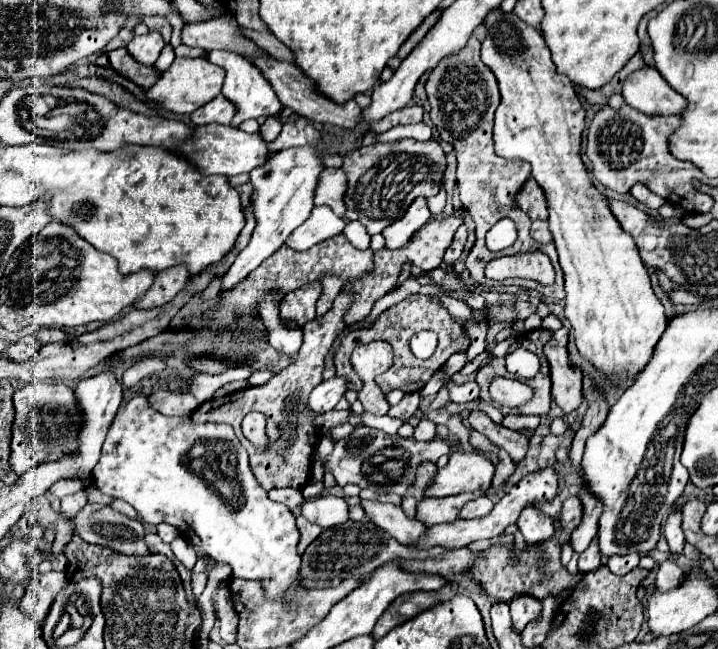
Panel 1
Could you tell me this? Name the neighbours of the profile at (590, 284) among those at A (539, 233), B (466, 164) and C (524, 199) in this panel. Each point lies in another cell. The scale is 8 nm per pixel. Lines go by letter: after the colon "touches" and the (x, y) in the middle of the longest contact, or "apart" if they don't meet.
A: touches (550, 230)
B: touches (497, 106)
C: touches (543, 195)

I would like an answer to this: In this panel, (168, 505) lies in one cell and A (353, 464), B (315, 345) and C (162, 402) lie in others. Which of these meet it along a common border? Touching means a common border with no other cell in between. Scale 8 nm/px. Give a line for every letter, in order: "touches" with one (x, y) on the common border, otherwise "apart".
A: apart
B: touches (239, 442)
C: touches (160, 412)

